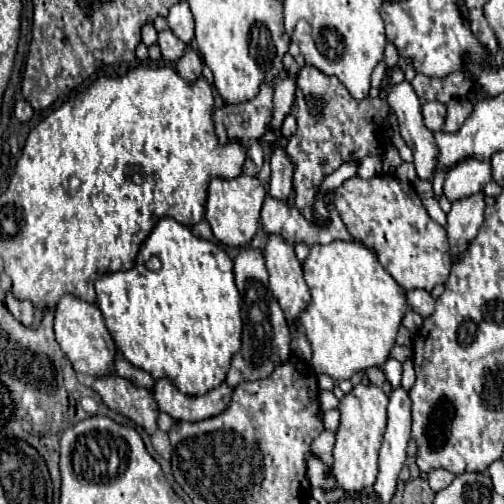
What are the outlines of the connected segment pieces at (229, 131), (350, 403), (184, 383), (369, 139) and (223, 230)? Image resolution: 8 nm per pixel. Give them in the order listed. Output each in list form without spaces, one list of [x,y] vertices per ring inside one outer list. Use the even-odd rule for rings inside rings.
[[[270,82],[260,84],[260,92],[246,102],[240,104],[224,104],[214,112],[216,134],[220,142],[238,140],[248,144],[264,134],[274,112],[274,86]]]
[[[358,384],[348,392],[338,406],[340,412],[340,428],[336,432],[334,444],[334,464],[332,472],[338,480],[338,486],[346,492],[360,490],[372,486],[378,476],[378,452],[382,446],[382,438],[386,432],[386,406],[388,396],[382,392],[380,386],[374,384]]]
[[[162,218],[146,238],[136,266],[126,272],[102,276],[94,286],[98,294],[96,304],[102,310],[106,328],[128,362],[150,372],[156,380],[170,378],[180,392],[190,396],[204,394],[226,380],[230,360],[242,344],[242,318],[240,294],[232,276],[232,260],[218,244],[194,236],[190,228],[172,218]],[[152,256],[160,260],[158,270],[146,268],[146,262]]]
[[[310,64],[300,68],[296,74],[296,98],[292,104],[298,128],[292,134],[286,152],[294,162],[294,204],[306,220],[314,220],[310,206],[316,186],[326,174],[334,172],[348,156],[362,160],[368,154],[384,154],[382,122],[388,112],[390,106],[384,98],[354,100],[336,76],[326,76]]]
[[[238,176],[232,180],[214,178],[208,188],[208,202],[206,202],[206,220],[212,228],[214,238],[224,246],[246,246],[260,226],[260,208],[264,202],[266,190],[252,176]]]

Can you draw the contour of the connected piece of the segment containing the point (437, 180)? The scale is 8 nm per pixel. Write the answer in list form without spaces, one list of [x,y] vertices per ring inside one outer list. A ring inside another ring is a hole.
[[[443,168],[438,170],[432,180],[434,196],[437,200],[439,200],[443,194],[443,184],[446,178],[445,175],[448,172],[448,170],[449,168]]]

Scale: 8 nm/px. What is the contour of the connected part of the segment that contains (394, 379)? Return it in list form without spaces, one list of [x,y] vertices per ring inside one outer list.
[[[386,360],[384,366],[382,366],[382,372],[384,372],[388,382],[392,384],[392,388],[400,386],[400,374],[402,374],[402,364],[398,360]]]

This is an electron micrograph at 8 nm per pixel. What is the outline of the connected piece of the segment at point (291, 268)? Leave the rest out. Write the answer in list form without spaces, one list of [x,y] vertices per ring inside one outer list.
[[[270,234],[266,240],[264,258],[270,276],[270,290],[290,322],[300,316],[310,300],[308,286],[302,278],[302,262],[298,260],[294,246],[276,234]]]

